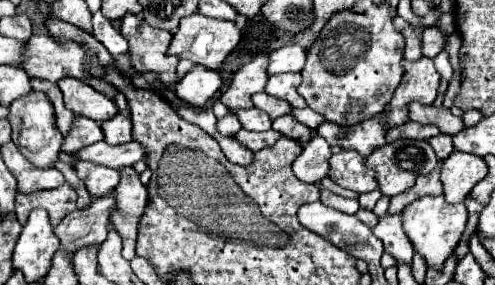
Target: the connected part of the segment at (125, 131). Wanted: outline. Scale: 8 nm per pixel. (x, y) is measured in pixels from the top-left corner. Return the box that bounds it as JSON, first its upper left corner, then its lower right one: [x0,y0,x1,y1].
[101,112,133,144]

